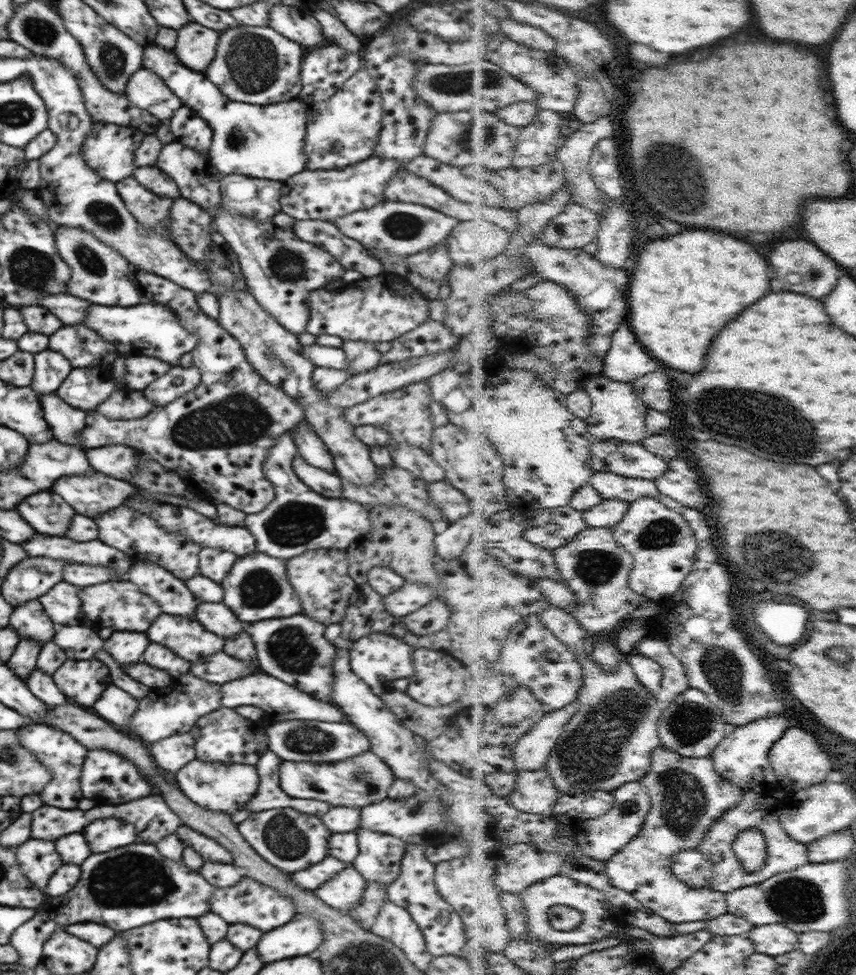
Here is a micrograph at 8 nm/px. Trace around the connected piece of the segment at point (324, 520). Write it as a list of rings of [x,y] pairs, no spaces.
[[[289,429],[280,437],[279,442],[268,450],[268,456],[262,464],[265,477],[274,487],[274,500],[264,510],[246,515],[242,522],[256,540],[256,551],[288,560],[309,550],[346,550],[354,540],[372,532],[369,508],[344,498],[326,498],[297,477],[292,468],[294,457],[298,456],[293,442],[294,430]]]

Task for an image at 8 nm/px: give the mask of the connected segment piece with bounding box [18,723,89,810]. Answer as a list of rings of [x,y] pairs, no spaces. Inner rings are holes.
[[[33,723],[24,725],[18,729],[20,745],[32,751],[36,759],[42,761],[48,771],[52,771],[52,781],[40,792],[40,798],[44,805],[52,804],[58,808],[78,808],[78,802],[85,796],[81,792],[81,772],[88,749],[80,744],[71,734],[60,729],[55,729],[44,724]]]

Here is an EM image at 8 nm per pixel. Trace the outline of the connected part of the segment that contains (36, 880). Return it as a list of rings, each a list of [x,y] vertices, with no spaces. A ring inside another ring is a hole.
[[[30,837],[28,842],[24,842],[14,849],[14,853],[18,854],[18,862],[20,862],[24,874],[38,888],[44,888],[48,878],[62,864],[60,853],[56,851],[56,843],[52,840]]]

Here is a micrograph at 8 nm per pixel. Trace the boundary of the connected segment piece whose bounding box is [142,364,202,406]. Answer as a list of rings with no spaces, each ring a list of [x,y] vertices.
[[[196,365],[182,368],[172,366],[166,374],[150,383],[142,393],[154,403],[154,406],[166,406],[187,394],[200,384],[200,369]]]

